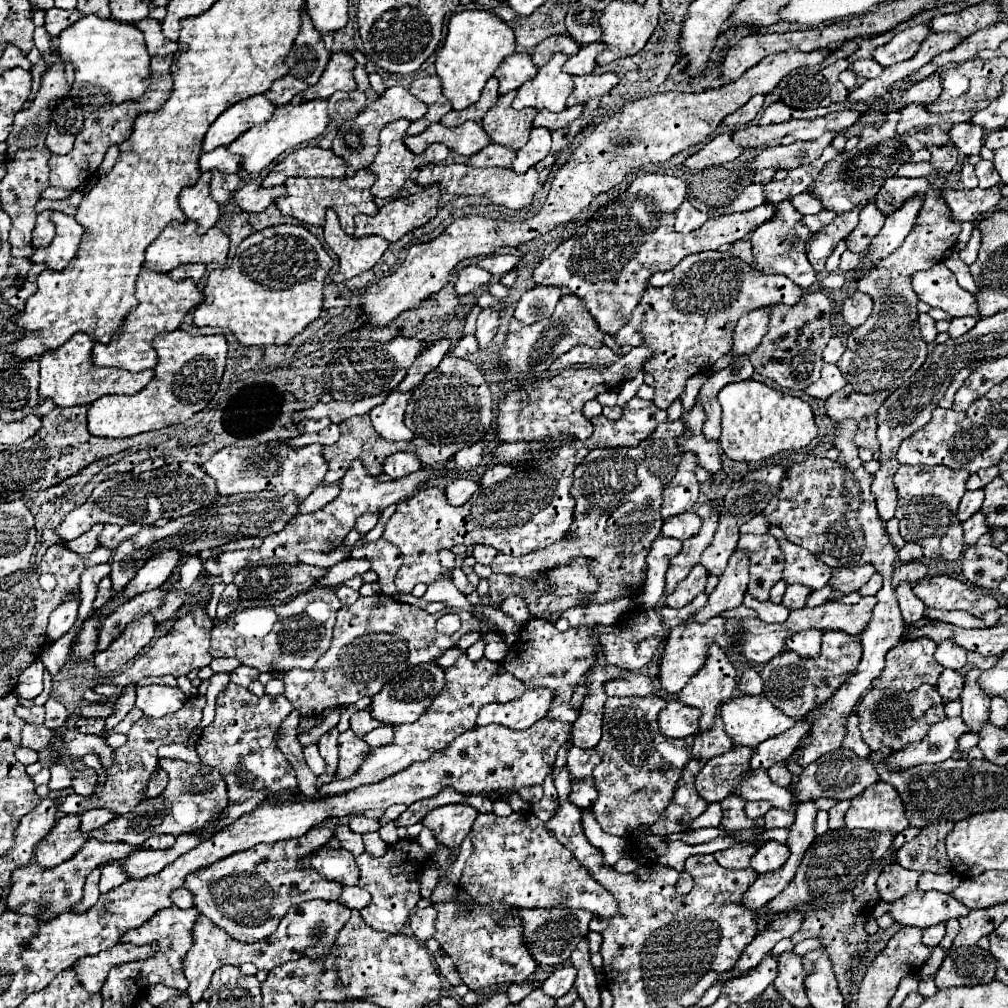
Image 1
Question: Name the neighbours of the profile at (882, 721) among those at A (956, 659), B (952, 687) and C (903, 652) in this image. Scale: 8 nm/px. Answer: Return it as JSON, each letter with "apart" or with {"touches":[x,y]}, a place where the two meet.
{"A":"apart","B":{"touches":[938,692]},"C":{"touches":[903,689]}}

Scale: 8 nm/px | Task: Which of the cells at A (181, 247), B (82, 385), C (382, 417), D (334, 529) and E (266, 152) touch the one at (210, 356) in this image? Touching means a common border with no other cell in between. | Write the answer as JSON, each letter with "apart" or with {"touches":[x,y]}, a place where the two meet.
{"A":"apart","B":{"touches":[124,394]},"C":"apart","D":"apart","E":"apart"}

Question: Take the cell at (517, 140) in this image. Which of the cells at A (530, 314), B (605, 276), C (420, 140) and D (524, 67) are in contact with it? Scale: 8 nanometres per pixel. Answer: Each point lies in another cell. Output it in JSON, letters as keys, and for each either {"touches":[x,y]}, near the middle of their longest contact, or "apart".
{"A":"apart","B":"apart","C":{"touches":[485,131]},"D":{"touches":[507,92]}}

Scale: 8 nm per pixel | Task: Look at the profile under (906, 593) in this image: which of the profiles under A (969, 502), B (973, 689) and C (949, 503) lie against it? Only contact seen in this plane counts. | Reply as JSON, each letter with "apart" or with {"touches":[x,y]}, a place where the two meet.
{"A":"apart","B":"apart","C":"apart"}

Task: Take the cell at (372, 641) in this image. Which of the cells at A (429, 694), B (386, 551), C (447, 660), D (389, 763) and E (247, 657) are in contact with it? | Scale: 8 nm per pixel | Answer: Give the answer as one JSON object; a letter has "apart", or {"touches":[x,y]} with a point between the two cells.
{"A":{"touches":[400,673]},"B":{"touches":[388,595]},"C":{"touches":[445,652]},"D":{"touches":[490,660]},"E":{"touches":[327,648]}}

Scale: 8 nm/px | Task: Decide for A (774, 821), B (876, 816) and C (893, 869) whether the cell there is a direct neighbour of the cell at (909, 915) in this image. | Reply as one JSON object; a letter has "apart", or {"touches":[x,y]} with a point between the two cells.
{"A":"apart","B":"apart","C":{"touches":[899,899]}}

